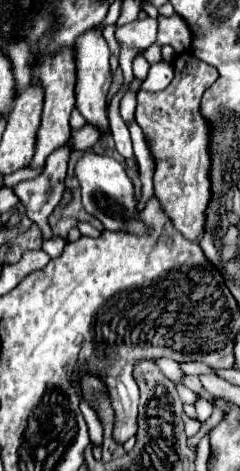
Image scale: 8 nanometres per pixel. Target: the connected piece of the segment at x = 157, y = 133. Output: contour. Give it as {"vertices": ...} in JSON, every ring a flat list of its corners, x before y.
{"vertices":[[190,50,176,54,172,60,174,80,162,92,138,92,136,122,144,132,148,148,156,162,154,192,166,216,188,240,198,240,204,230,204,210,210,200,210,158,208,158,208,124,200,114,200,98,218,77,210,78,206,64]]}

